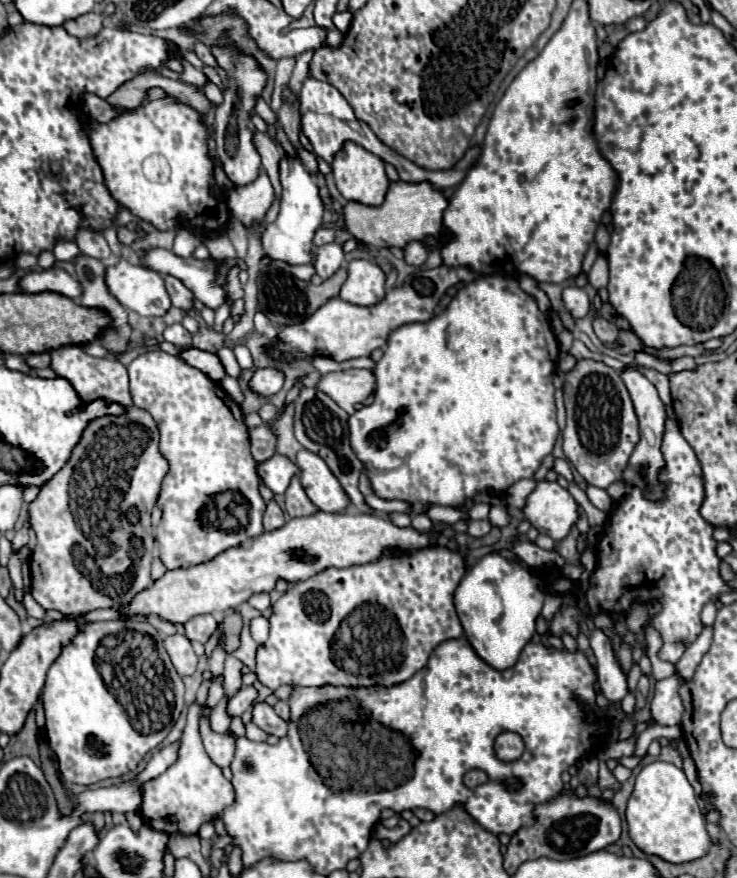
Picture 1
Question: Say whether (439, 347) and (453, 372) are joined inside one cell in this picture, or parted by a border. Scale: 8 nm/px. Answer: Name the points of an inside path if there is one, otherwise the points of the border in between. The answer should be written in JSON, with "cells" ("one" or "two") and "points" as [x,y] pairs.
{"cells":"one","points":[[441,360]]}

